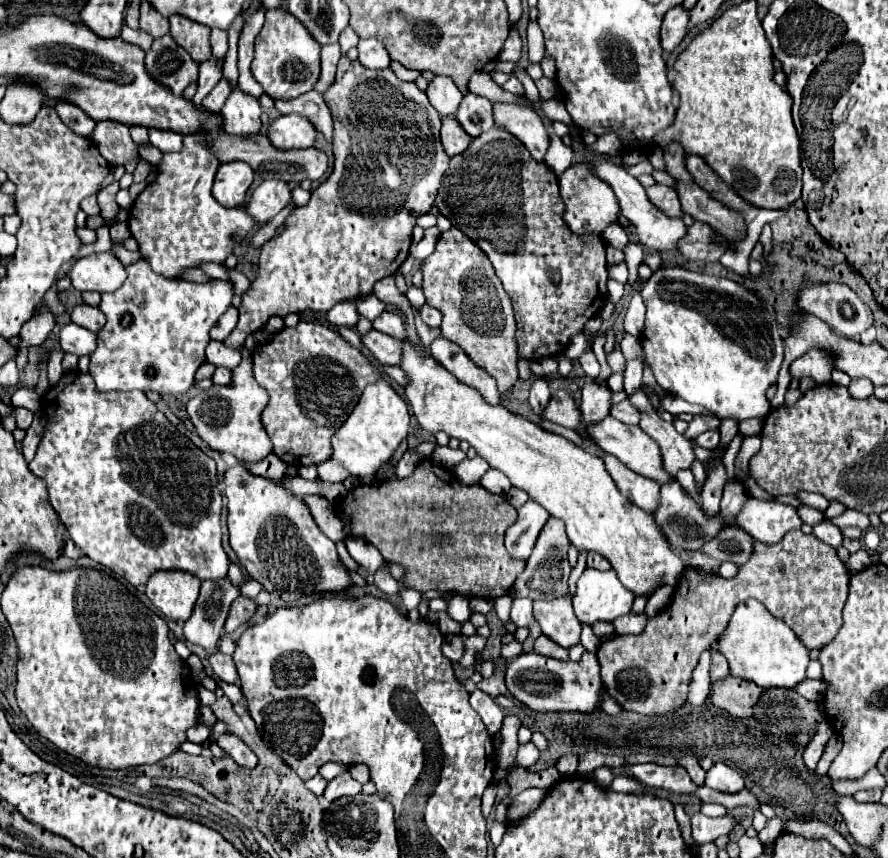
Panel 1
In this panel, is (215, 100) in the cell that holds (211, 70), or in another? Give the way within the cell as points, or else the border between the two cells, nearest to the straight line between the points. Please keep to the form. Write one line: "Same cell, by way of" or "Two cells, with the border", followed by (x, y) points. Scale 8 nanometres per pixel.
Two cells, with the border (201, 106), (202, 101), (208, 96), (208, 93), (210, 93), (210, 91), (212, 91), (212, 89), (214, 89), (214, 87), (223, 78)

